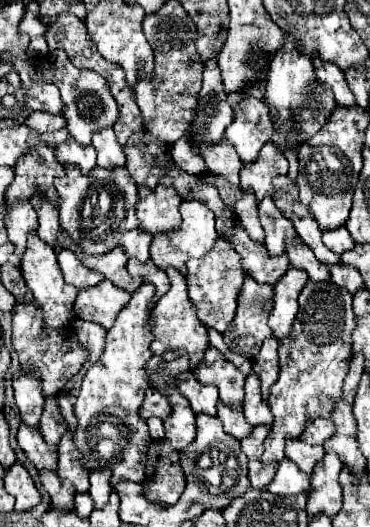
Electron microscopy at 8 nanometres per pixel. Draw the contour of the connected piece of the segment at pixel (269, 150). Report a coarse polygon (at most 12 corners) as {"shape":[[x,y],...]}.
{"shape":[[274,143],[240,171],[240,187],[256,201],[274,199],[274,177],[288,159]]}

